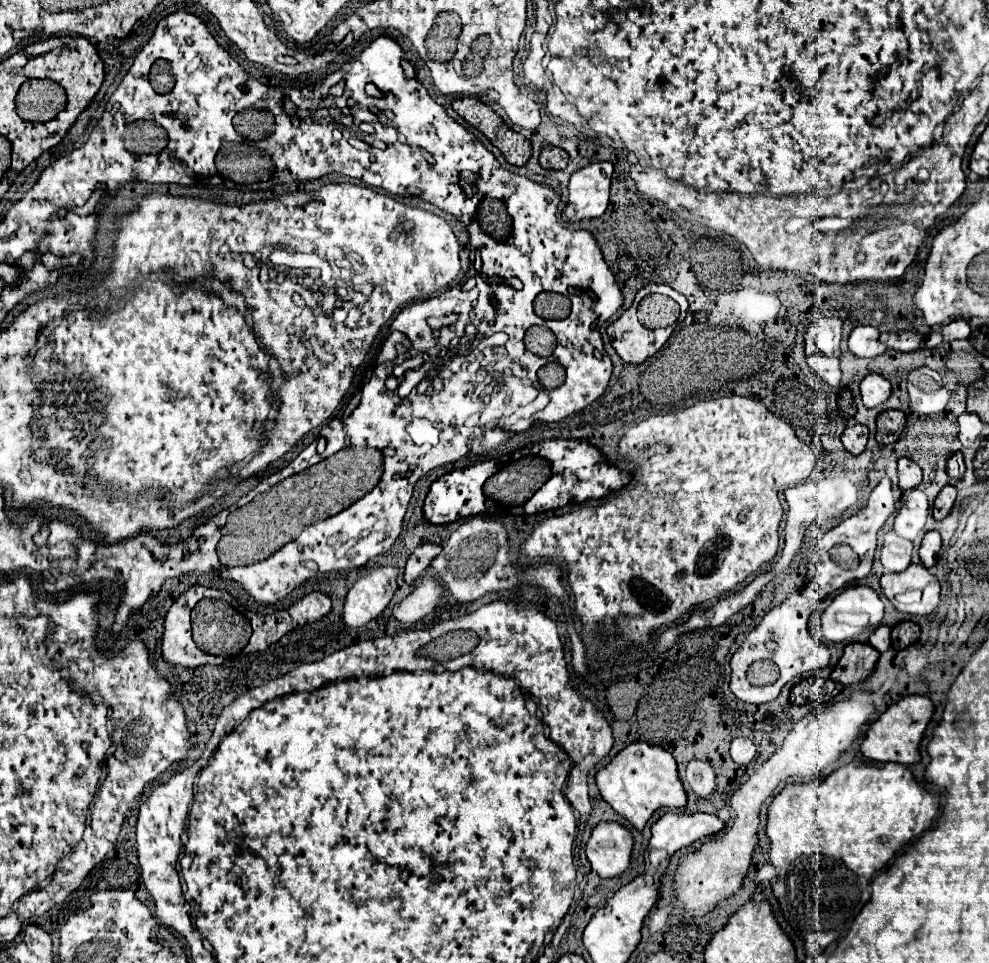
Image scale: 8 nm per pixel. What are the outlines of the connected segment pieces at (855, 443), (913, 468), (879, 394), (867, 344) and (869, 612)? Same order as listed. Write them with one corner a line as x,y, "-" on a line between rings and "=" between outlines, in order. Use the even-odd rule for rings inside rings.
862,424
848,426
842,434
842,444
852,454
862,454
866,448
866,442
868,442
868,428
=
900,458
898,460
898,474
900,474
900,488
908,490
908,488
916,488
922,482
922,470
916,462
912,462
910,458
=
868,374
868,376
862,380
860,390
862,390
864,406
866,406
866,408
874,408
874,406
884,404
884,402
890,398
890,394
892,394
892,384
890,384
890,380
886,380
886,378
880,376
880,374
=
856,326
848,338
848,348
858,358
874,358
886,352
886,344
878,340
880,332
872,326
=
852,586
840,592
822,614
822,632
828,642
866,642
880,626
884,616
884,602
870,586

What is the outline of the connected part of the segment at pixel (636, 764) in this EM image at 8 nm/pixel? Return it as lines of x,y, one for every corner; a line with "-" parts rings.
632,742
622,752
618,752
598,774
596,784
600,788
602,798
624,816
634,828
642,830
648,818
658,808
682,808
686,806
686,792
678,778
678,768
674,756
660,748
650,746
646,742

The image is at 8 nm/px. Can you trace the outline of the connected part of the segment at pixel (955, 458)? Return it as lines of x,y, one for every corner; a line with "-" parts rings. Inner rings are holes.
956,452
956,454
950,456
950,460
948,460
948,474
950,474
954,480
962,478
962,474
964,474
964,460
962,460
962,452

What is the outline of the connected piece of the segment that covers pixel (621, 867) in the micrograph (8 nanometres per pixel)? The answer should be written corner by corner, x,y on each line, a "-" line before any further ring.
600,822
588,840
586,856
602,878
622,874
630,864
632,834
618,822

